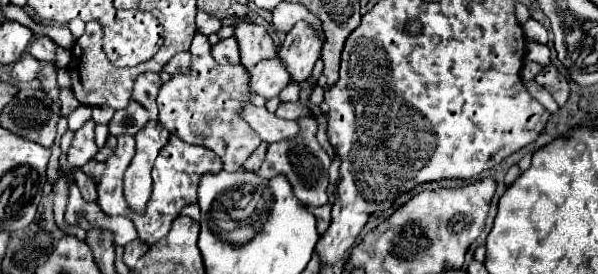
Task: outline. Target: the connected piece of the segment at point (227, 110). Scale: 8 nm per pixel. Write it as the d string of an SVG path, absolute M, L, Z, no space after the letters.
M196 32L192 46L192 74L190 76L172 76L170 82L162 84L158 92L158 110L160 122L170 134L178 136L188 144L200 144L214 150L222 162L224 170L236 172L242 168L246 158L260 146L260 136L240 118L240 106L244 106L244 94L250 94L248 88L248 70L238 66L220 66L212 58L208 37Z

